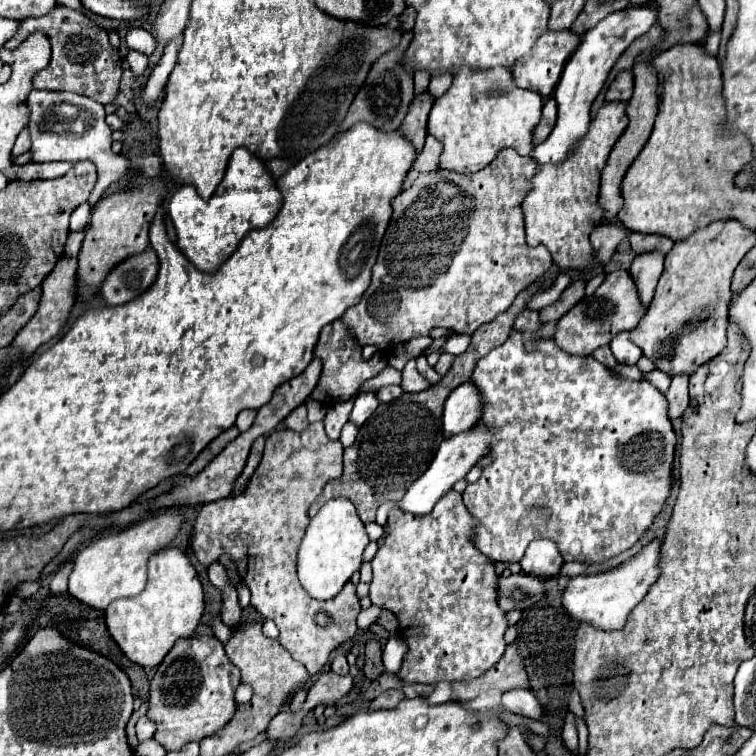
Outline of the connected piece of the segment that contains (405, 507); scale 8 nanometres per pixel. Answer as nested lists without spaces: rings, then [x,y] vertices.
[[[476,425],[476,427],[468,429],[466,433],[460,433],[456,437],[446,439],[440,445],[440,449],[434,457],[434,461],[430,463],[430,467],[424,471],[424,475],[418,481],[412,483],[412,487],[406,491],[406,495],[400,501],[386,501],[378,507],[376,523],[386,525],[386,517],[392,509],[402,509],[402,511],[412,513],[412,515],[428,515],[432,511],[432,507],[442,499],[442,495],[446,495],[456,481],[464,479],[466,473],[478,463],[478,459],[484,457],[490,451],[490,443],[492,443],[492,435],[482,425]]]

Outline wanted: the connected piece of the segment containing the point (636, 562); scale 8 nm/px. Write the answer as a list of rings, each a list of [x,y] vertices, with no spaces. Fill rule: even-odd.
[[[660,533],[658,541],[654,541],[654,545],[648,545],[646,549],[642,549],[642,553],[638,553],[630,561],[622,563],[618,569],[598,573],[598,575],[572,577],[566,585],[566,589],[562,591],[562,607],[570,615],[570,619],[588,623],[602,631],[622,629],[626,625],[626,619],[628,619],[630,611],[634,609],[634,605],[638,605],[638,601],[642,601],[648,587],[658,577],[658,553],[660,553],[662,537],[664,535]]]

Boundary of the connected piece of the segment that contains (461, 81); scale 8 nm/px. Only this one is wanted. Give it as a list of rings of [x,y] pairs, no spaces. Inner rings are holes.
[[[460,65],[450,89],[438,97],[428,117],[428,133],[442,141],[442,169],[470,173],[486,167],[500,149],[514,147],[522,155],[532,151],[532,131],[542,115],[542,95],[532,89],[512,85],[504,67],[470,69]]]

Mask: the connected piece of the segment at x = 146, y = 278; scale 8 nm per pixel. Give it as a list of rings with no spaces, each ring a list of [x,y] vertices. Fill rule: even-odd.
[[[146,249],[142,253],[130,255],[124,261],[120,261],[104,279],[100,285],[100,295],[106,301],[106,305],[122,305],[134,297],[138,297],[142,291],[148,289],[148,285],[156,279],[158,273],[158,257],[154,249]]]

